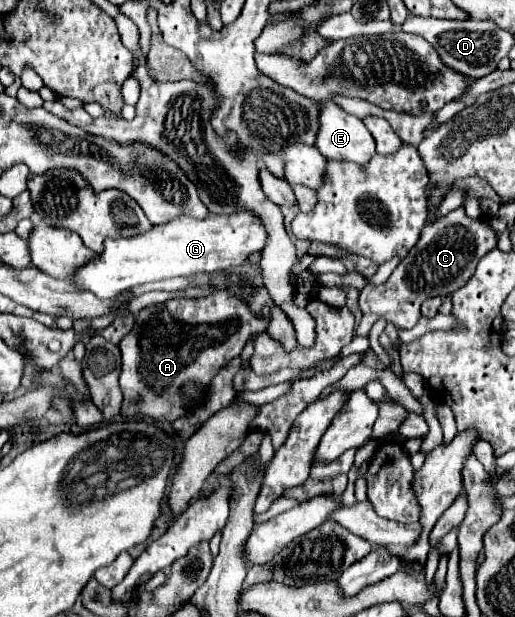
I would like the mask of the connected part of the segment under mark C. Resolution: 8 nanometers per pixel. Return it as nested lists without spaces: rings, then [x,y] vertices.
[[[427,203],[427,219],[417,245],[411,249],[409,257],[403,259],[391,277],[375,287],[369,285],[359,295],[359,307],[363,319],[357,327],[357,335],[367,335],[371,327],[383,319],[397,327],[411,329],[419,323],[419,309],[425,299],[449,297],[461,289],[475,273],[477,261],[497,247],[497,235],[489,227],[485,217],[471,219],[465,209],[455,209],[443,217],[437,217],[437,205]]]

